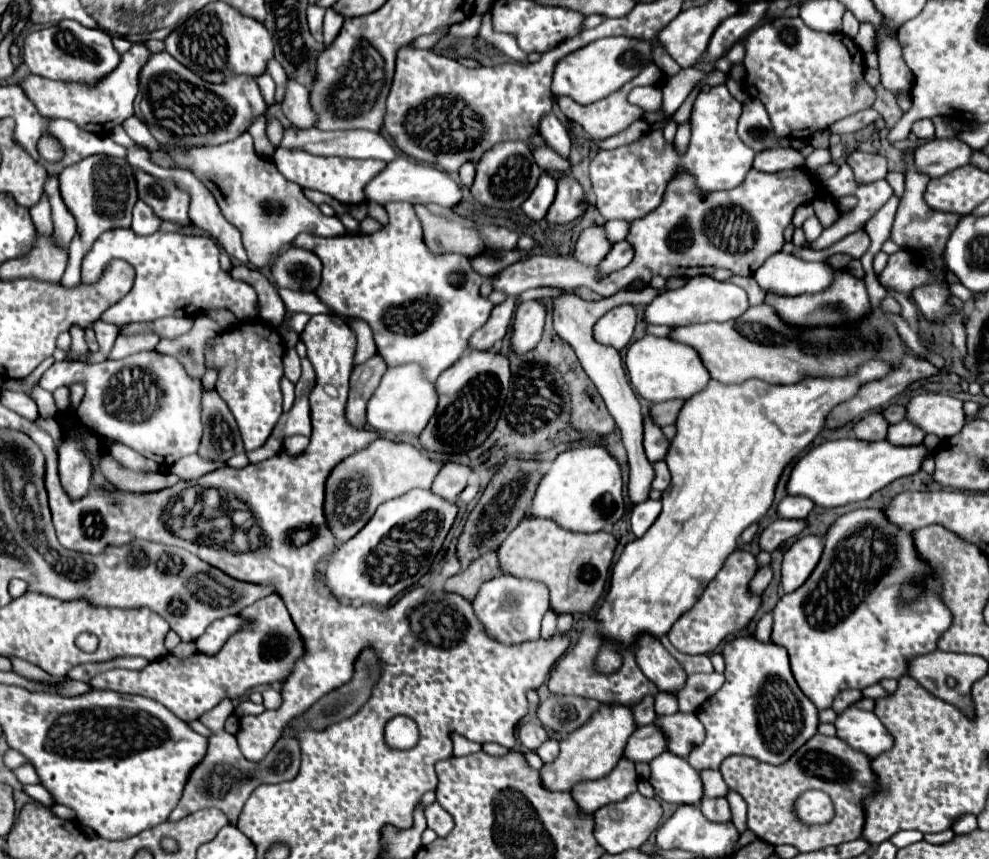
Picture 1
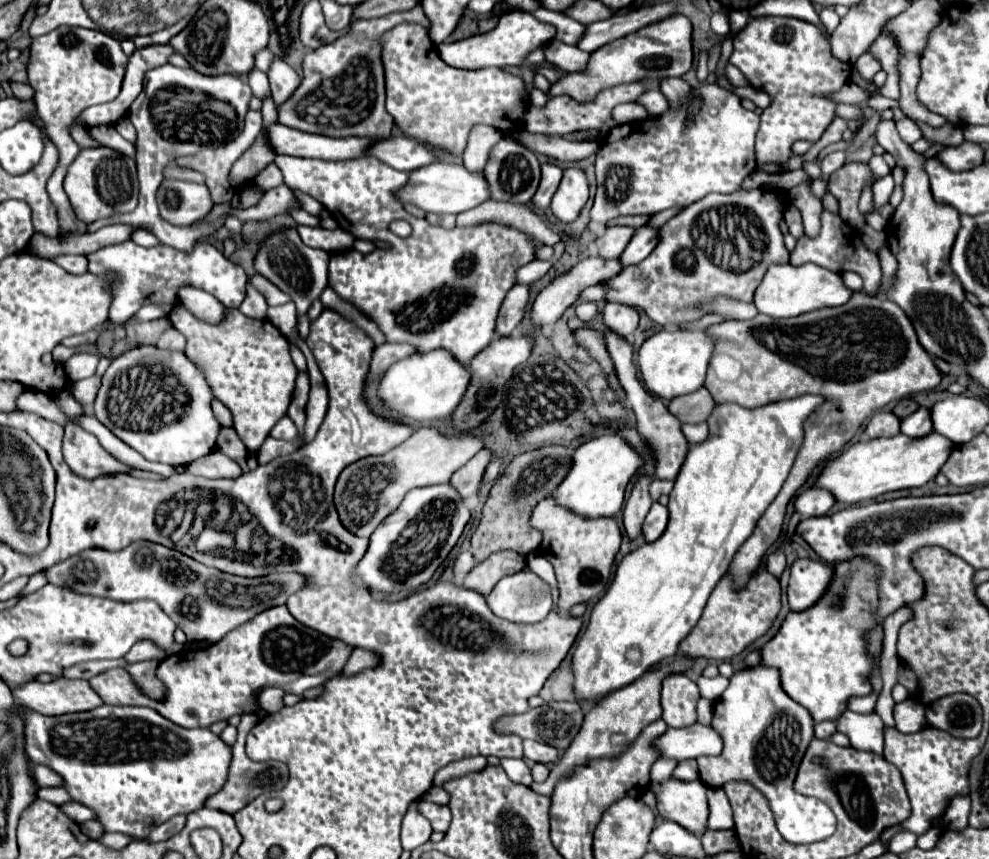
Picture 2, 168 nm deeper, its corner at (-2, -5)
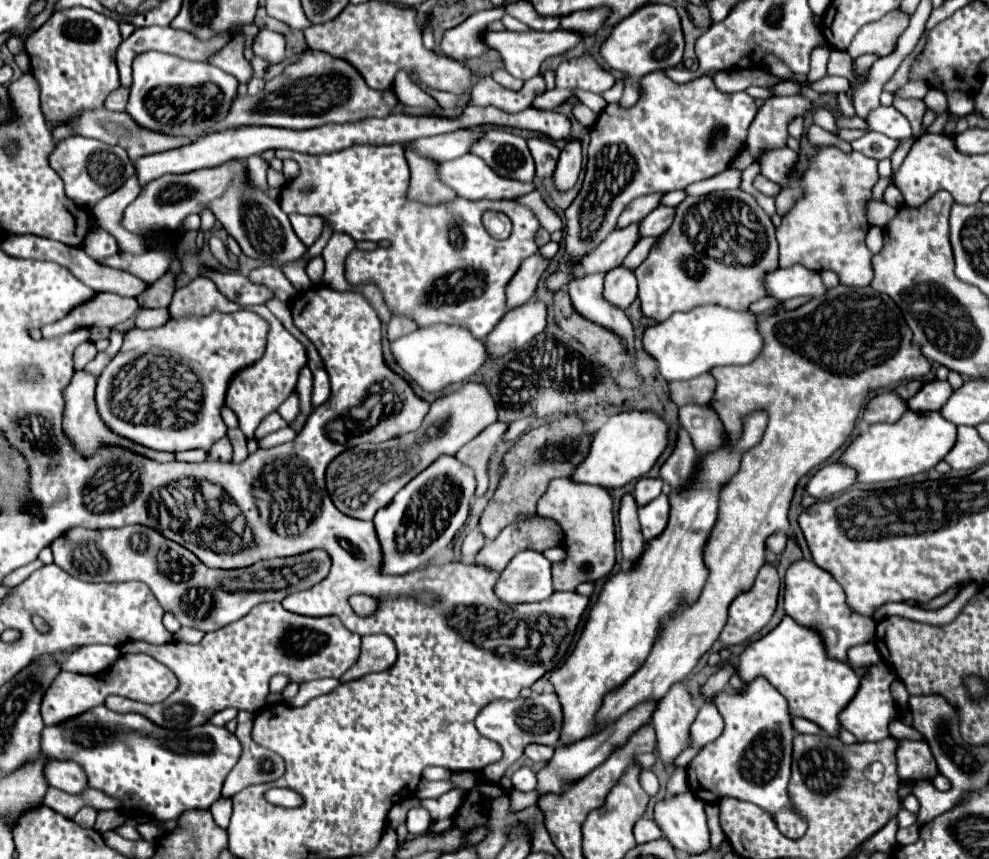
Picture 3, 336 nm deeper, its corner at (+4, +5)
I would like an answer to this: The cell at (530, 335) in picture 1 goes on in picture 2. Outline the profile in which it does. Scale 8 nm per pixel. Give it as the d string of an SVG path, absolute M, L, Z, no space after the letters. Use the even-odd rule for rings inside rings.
M589 257L581 263L577 263L571 271L567 271L565 275L557 277L551 285L547 285L539 295L537 299L533 301L533 307L531 307L531 323L535 329L543 329L545 323L555 323L569 305L573 305L577 299L579 299L579 293L589 287L589 285L597 285L597 283L603 283L603 279L609 279L613 275L617 275L621 271L621 265L617 259L599 259L599 257Z

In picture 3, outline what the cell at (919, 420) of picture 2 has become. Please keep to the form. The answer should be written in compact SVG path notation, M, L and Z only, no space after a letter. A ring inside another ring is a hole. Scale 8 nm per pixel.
M933 379L925 383L923 389L917 395L913 395L907 403L909 403L909 409L913 411L937 411L945 405L945 399L949 397L949 393L953 393L949 381Z

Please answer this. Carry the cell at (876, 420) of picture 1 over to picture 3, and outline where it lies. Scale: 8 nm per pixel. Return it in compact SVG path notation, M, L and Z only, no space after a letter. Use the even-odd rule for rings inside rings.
M895 391L879 393L867 403L863 419L869 425L873 425L873 423L895 423L907 409L909 409L907 401L897 397Z

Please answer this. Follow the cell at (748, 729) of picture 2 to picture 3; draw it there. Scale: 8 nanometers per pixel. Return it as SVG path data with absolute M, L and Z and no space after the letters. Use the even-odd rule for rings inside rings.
M759 677L757 681L751 681L749 685L745 685L743 693L719 693L715 697L715 705L719 707L725 719L725 729L719 739L705 745L701 753L687 765L685 771L687 771L689 791L699 793L697 799L705 803L717 803L721 797L733 797L739 801L755 803L761 809L773 813L781 835L799 839L801 835L805 835L807 825L801 817L793 813L791 801L787 795L787 783L789 783L789 773L791 773L791 743L795 737L795 731L791 727L791 715L789 715L785 697L777 689L773 689L769 681Z

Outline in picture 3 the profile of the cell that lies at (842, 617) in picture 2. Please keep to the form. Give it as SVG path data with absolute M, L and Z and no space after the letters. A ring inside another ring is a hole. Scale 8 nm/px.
M791 617L783 621L765 637L751 643L739 657L737 675L743 683L751 683L757 677L765 677L789 705L791 717L803 717L817 723L825 735L839 735L839 713L855 697L861 677L853 673L851 665L843 661L829 661L821 637L803 625L797 625Z

